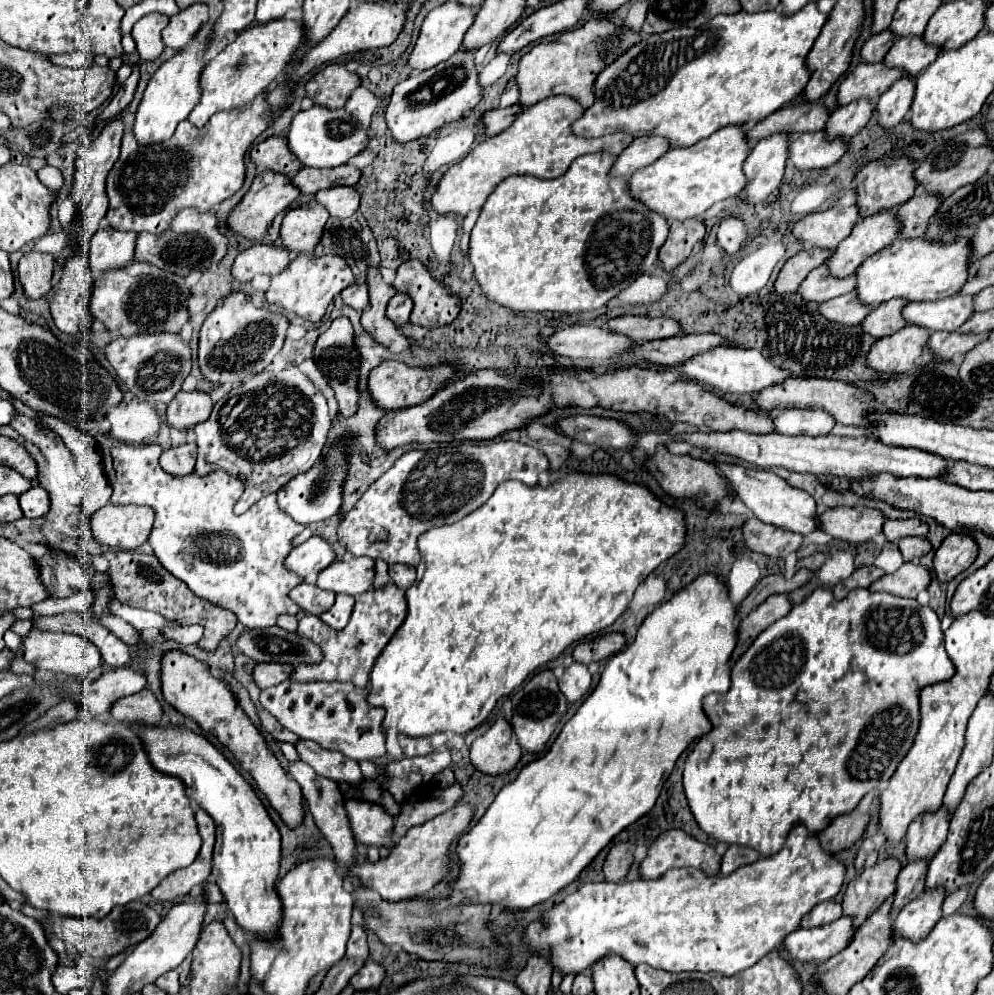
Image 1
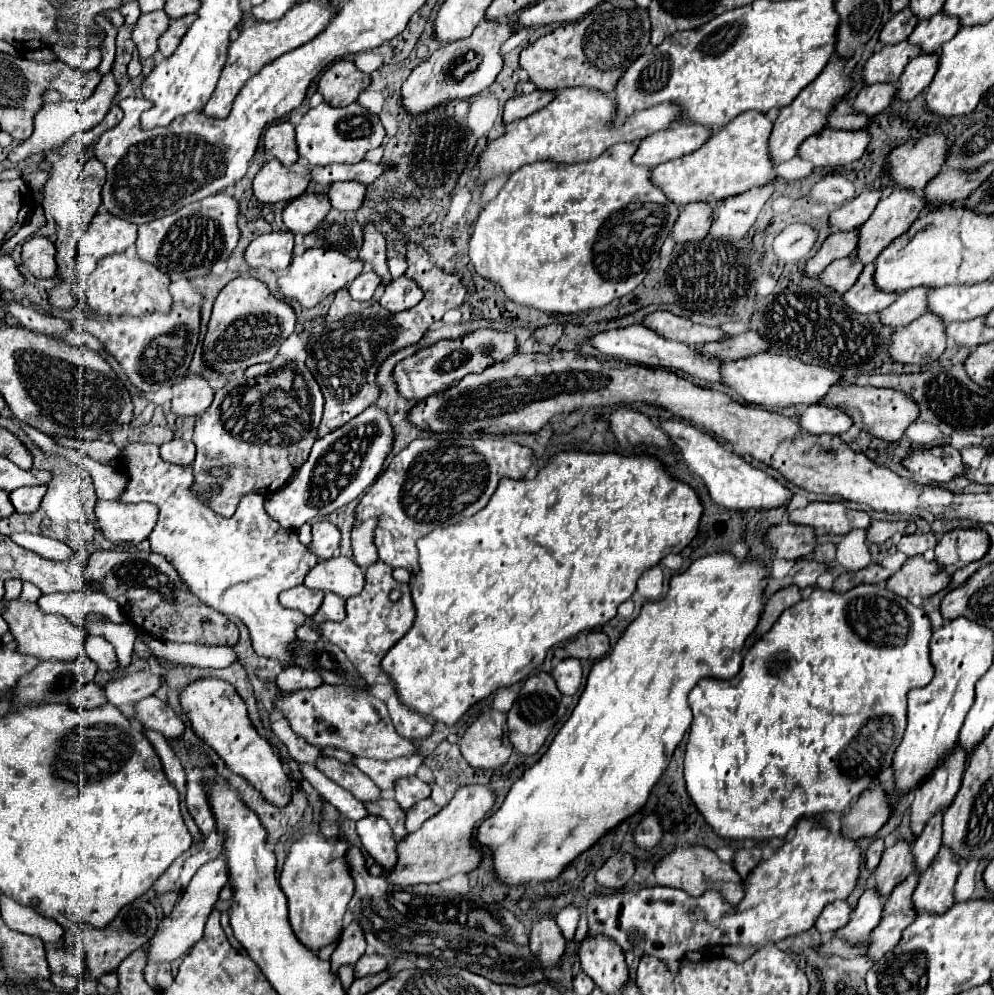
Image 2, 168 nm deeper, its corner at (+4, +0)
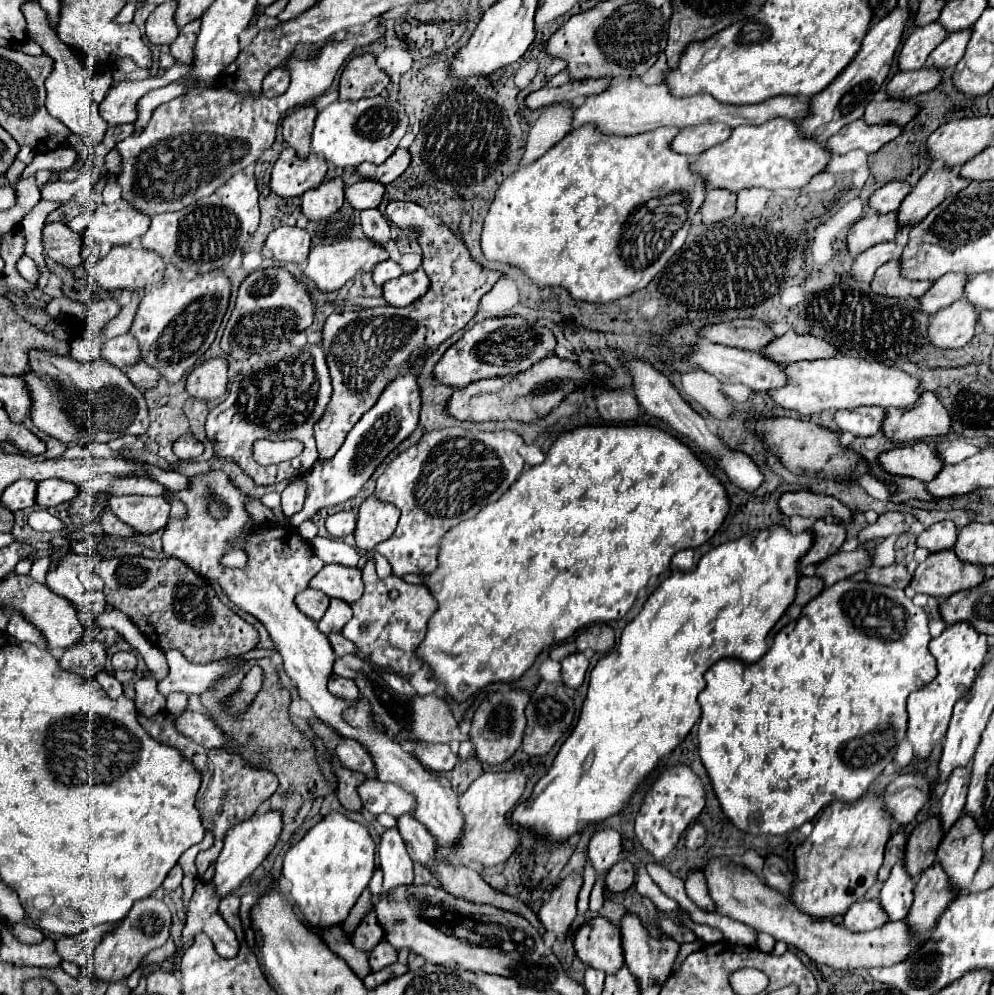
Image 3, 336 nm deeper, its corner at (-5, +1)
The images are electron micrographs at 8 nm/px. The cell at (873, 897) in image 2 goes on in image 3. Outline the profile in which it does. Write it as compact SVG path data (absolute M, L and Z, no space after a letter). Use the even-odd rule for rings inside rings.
M903 861L895 863L889 879L881 887L881 907L887 913L889 921L905 919L913 901L913 887L915 881L907 875Z

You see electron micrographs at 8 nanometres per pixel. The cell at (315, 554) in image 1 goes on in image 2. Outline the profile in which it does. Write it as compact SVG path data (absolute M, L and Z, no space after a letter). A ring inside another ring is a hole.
M318 520L312 524L312 544L308 546L310 552L318 554L318 558L332 558L340 544L340 530L328 522Z

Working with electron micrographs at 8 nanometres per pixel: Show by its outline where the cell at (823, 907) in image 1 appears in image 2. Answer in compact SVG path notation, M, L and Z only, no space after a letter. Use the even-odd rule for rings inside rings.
M832 902L830 906L826 906L822 910L822 914L816 920L816 930L822 934L834 934L836 930L840 930L842 926L848 924L852 914L852 908L848 906L848 902Z

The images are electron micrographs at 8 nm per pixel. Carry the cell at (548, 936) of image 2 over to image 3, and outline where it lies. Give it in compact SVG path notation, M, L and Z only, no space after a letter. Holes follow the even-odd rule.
M573 873L557 889L551 891L547 903L539 911L539 921L545 929L553 929L557 939L565 939L575 915L577 915L577 895L583 885L583 877Z

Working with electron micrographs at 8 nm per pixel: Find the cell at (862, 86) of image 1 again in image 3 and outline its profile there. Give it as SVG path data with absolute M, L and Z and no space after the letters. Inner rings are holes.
M935 21L915 29L899 53L899 71L917 71L925 65L929 53L947 37L947 31Z

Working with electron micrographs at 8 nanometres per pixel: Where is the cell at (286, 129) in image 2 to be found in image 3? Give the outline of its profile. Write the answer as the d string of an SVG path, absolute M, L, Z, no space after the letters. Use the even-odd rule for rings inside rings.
M313 105L299 107L291 115L283 119L283 141L287 147L295 149L299 157L309 155L309 139L313 131L313 121L317 117L317 111Z

